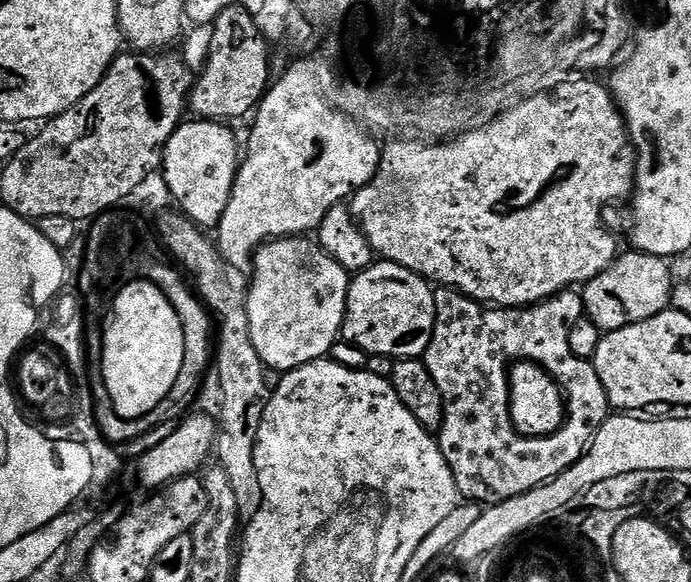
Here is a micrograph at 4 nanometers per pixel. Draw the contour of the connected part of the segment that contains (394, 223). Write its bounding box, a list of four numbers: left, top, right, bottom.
[350,78,636,308]

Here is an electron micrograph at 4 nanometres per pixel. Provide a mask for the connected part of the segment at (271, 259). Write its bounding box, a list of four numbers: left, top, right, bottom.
[248,235,350,374]

